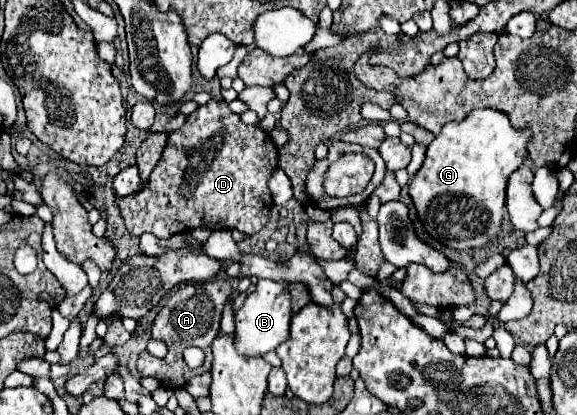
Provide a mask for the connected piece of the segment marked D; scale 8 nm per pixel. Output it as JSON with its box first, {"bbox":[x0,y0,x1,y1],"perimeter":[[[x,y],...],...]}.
{"bbox":[115,100,277,238],"perimeter":[[[211,100],[209,104],[199,106],[193,114],[189,114],[183,128],[169,134],[167,146],[157,166],[149,174],[145,188],[125,198],[117,197],[115,204],[121,208],[127,230],[135,236],[151,232],[157,238],[169,238],[173,234],[181,234],[199,226],[207,226],[211,230],[237,228],[243,234],[255,234],[267,222],[269,210],[273,206],[267,182],[275,168],[277,148],[271,136],[255,126],[243,124],[239,114],[233,114],[225,102]]]}

